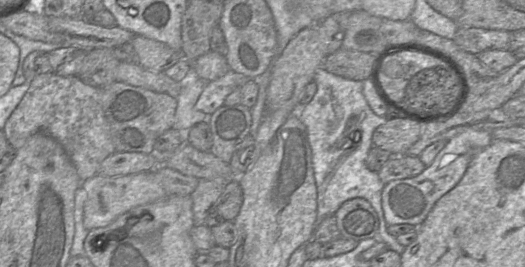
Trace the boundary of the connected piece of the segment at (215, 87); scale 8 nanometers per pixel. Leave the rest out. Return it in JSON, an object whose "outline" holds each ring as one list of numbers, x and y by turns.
{"outline":[[229,71,223,77,207,82,195,104,195,108,206,114,213,114,218,108,225,105,225,99,230,93,235,89,240,89,249,79,245,75]]}

